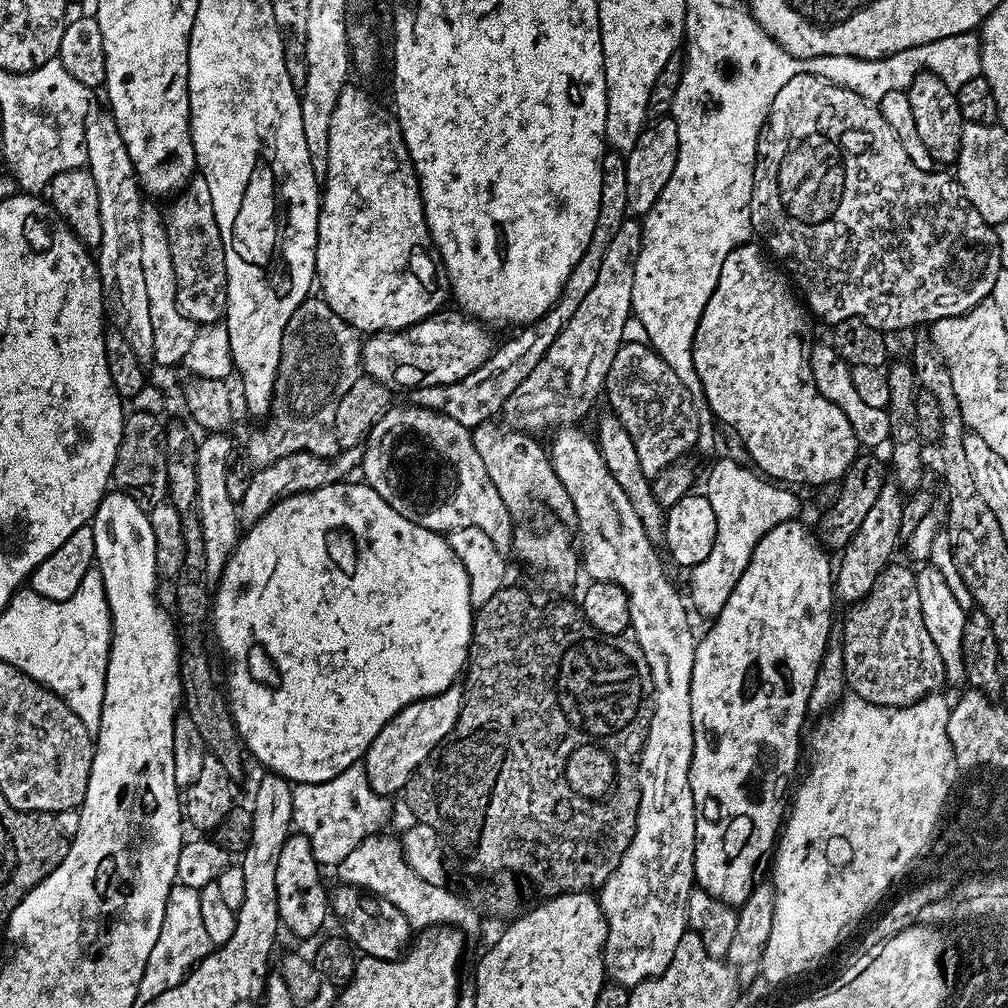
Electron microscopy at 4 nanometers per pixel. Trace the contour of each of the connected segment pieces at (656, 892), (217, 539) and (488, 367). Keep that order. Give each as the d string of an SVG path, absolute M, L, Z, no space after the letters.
M645 574L642 578L631 581L626 588L628 594L628 609L630 610L631 635L634 637L636 645L642 650L642 654L648 663L649 673L652 675L652 720L648 724L648 737L644 743L644 750L640 754L638 761L638 791L640 794L640 804L636 807L636 833L626 846L626 854L622 854L622 862L606 878L604 887L599 889L598 899L600 908L604 912L604 920L608 924L608 937L604 943L604 971L607 979L613 984L619 984L621 988L629 990L636 987L643 980L650 980L653 976L661 976L670 966L670 958L674 958L674 950L678 950L678 942L682 942L684 933L688 928L688 915L686 906L688 905L688 895L692 893L694 887L694 850L696 849L696 807L694 806L694 794L690 790L690 766L692 765L692 715L690 714L690 682L692 681L692 667L694 666L694 654L698 643L697 637L692 637L692 632L688 629L688 616L684 613L684 608L679 604L680 596L676 593L676 588L664 576L652 576Z
M223 431L209 432L204 436L205 440L201 439L197 443L197 494L194 512L199 517L202 530L202 540L205 542L206 570L209 577L218 578L224 572L224 567L228 565L228 559L232 557L232 551L236 548L236 543L240 541L242 528L240 523L240 514L238 504L235 500L229 497L229 492L226 490L226 474L228 463L233 459L232 440Z
M611 150L605 151L604 156L600 159L600 181L602 182L602 198L598 202L598 222L594 222L594 234L570 278L566 278L566 286L562 294L556 299L552 309L535 324L531 325L530 331L524 330L520 336L520 348L524 353L516 360L516 344L508 340L504 345L497 347L474 374L466 374L453 384L439 384L438 386L426 386L425 388L415 389L414 400L421 408L429 408L435 412L446 414L454 418L462 426L474 429L479 424L487 424L493 418L499 417L504 411L506 402L530 378L530 374L535 368L541 367L542 361L547 357L548 350L554 338L558 336L561 330L570 322L574 310L590 294L590 289L594 287L594 282L598 282L598 270L602 266L602 254L606 254L606 246L614 234L622 226L628 212L628 199L626 198L626 159L621 153Z

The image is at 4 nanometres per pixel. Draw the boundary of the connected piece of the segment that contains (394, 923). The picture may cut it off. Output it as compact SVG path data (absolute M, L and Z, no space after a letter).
M341 883L341 888L330 892L330 912L340 919L343 935L352 943L357 953L373 956L379 960L398 960L410 947L414 929L408 924L407 916L392 902L369 891Z

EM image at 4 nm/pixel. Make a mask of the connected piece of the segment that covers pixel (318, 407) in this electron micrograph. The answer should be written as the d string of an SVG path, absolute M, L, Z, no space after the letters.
M309 298L301 302L282 338L282 358L272 395L272 411L263 421L264 428L258 429L248 440L246 457L253 469L270 466L288 454L309 452L331 458L341 451L334 430L334 414L338 410L338 402L342 402L342 394L346 394L346 390L350 390L350 386L354 386L356 379L362 375L361 347L362 340L356 329L338 318L323 298Z

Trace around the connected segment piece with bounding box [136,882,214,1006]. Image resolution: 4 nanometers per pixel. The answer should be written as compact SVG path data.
M175 883L166 898L166 910L162 918L162 930L158 930L158 942L154 942L156 952L150 950L146 970L140 979L136 1003L147 1006L160 992L165 992L173 984L182 982L208 955L214 945L207 937L205 923L202 922L200 889L192 889L182 883Z

